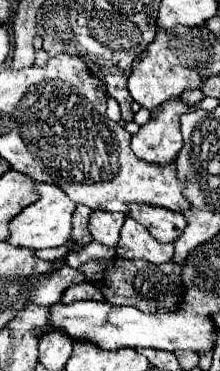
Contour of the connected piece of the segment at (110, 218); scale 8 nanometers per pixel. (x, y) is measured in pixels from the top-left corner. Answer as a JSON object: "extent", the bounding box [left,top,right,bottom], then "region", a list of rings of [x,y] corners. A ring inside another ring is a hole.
{"extent":[88,210,126,246],"region":[[[94,210],[90,214],[88,230],[94,240],[106,244],[106,246],[116,246],[120,238],[120,228],[124,224],[126,214],[122,212],[106,212],[106,210]]]}

